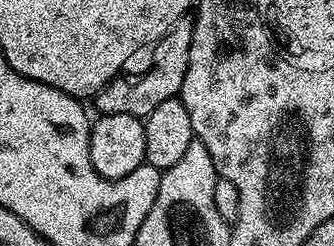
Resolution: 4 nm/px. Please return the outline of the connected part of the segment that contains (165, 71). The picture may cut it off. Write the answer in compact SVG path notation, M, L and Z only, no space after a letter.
M186 17L175 21L175 25L168 33L161 38L158 43L154 43L151 48L153 54L153 64L149 71L145 71L138 77L137 83L129 87L126 95L117 96L113 89L98 91L95 96L97 111L102 115L111 113L131 113L138 117L151 114L158 105L163 105L163 101L176 99L181 94L183 77L187 77L187 65L191 57L191 37L193 36L193 20Z

